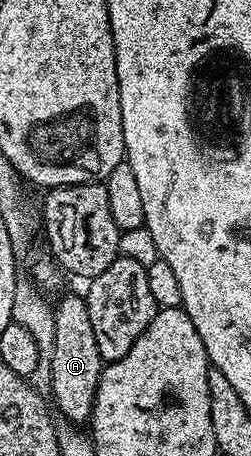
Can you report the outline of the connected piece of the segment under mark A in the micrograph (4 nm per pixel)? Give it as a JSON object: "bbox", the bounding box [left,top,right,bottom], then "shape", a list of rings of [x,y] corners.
{"bbox":[51,292,103,426],"shape":[[[80,292],[69,293],[61,302],[56,302],[55,315],[55,343],[51,351],[51,401],[56,412],[64,420],[78,426],[84,426],[93,416],[93,404],[97,394],[97,384],[101,378],[103,362],[99,355],[99,347],[95,343],[95,330],[91,327],[91,311],[87,311],[87,303]]]}

